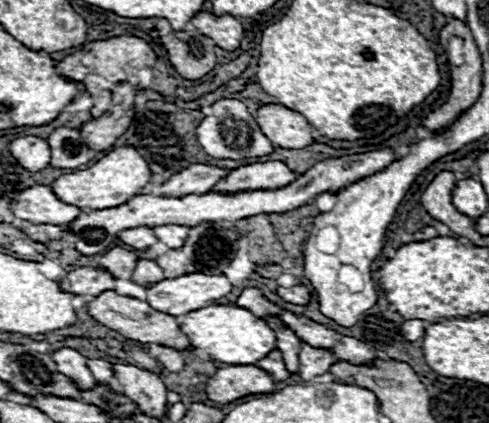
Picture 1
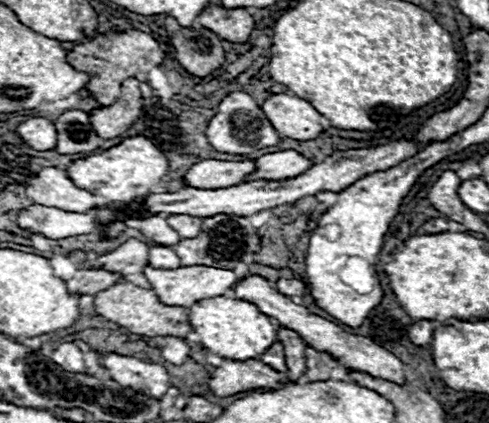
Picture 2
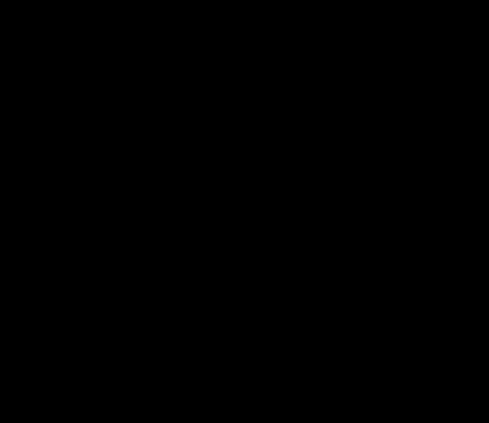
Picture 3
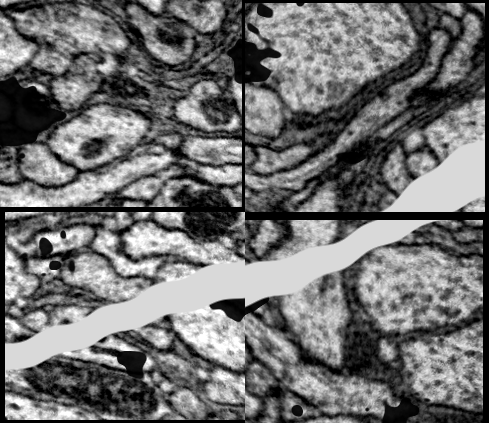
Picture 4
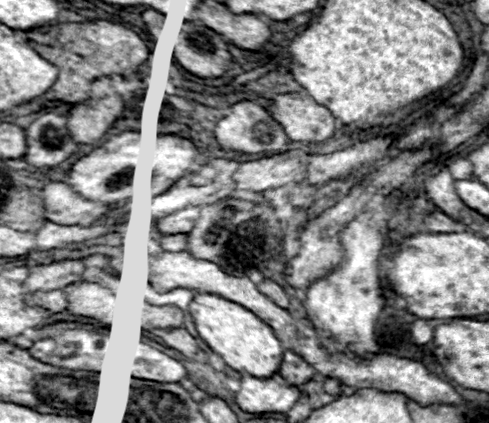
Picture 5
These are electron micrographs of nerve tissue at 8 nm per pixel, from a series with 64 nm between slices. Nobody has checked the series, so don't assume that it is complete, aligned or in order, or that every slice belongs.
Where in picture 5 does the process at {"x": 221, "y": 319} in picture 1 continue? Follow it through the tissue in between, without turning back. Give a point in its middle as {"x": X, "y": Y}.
{"x": 247, "y": 345}

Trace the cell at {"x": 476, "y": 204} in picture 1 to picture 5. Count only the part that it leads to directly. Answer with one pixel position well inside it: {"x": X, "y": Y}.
{"x": 479, "y": 197}

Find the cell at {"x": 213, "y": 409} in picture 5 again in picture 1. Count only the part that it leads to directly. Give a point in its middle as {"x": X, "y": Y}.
{"x": 199, "y": 417}

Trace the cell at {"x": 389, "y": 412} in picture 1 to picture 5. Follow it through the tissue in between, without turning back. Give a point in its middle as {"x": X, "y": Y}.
{"x": 445, "y": 422}

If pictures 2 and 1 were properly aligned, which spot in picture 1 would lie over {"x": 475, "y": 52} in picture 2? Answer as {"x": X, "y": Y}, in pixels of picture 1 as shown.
{"x": 453, "y": 52}

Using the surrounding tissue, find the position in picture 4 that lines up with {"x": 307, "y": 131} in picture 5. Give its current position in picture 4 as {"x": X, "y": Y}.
{"x": 256, "y": 119}

